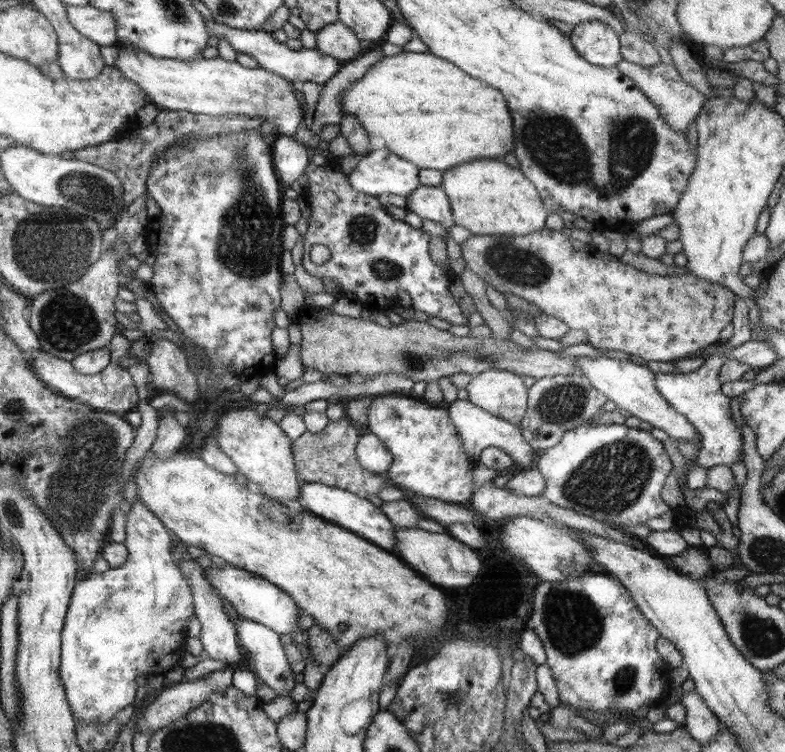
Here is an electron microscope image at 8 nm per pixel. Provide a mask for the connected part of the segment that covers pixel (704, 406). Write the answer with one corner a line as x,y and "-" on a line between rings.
737,295
733,310
733,322
730,325
733,335
720,340
721,348
714,355
709,356
697,370
689,373
655,374
655,385
660,396
668,402
668,405
672,406
673,410
688,419
688,422
703,438
694,464
705,469
720,465
731,468
733,464
744,463
744,455
740,455
740,451
744,448
742,438
746,431
741,432
736,427
731,412
731,398
725,396
720,390
722,384
718,378
719,370
729,358
729,350
752,339
749,329
748,306
740,295

